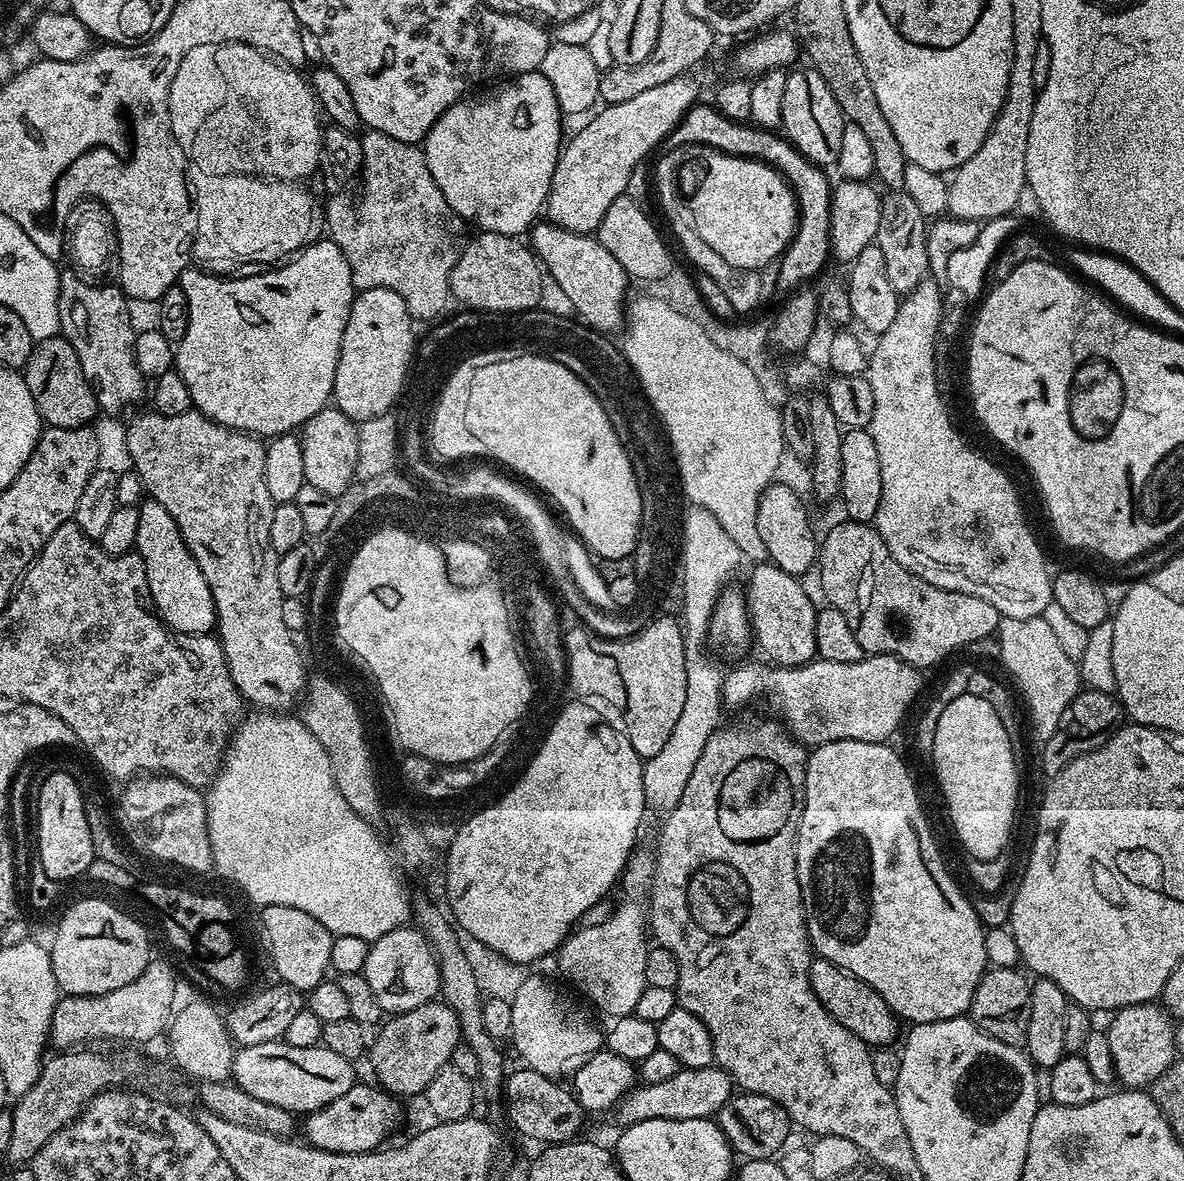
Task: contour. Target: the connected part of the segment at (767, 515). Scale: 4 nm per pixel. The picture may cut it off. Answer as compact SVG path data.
M773 482L760 495L758 502L758 518L756 525L758 526L758 534L760 541L764 547L767 559L771 563L777 564L783 572L789 572L791 576L803 577L803 572L808 567L815 565L818 560L818 536L812 533L812 524L808 521L808 512L804 509L802 501L796 497L796 492L788 484L780 484L781 482Z

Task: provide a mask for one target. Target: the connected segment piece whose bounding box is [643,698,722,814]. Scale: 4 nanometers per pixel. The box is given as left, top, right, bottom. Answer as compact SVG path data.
M686 698L682 705L682 715L678 717L670 738L666 738L666 746L658 750L658 754L647 757L644 766L644 802L649 809L659 814L667 814L674 806L678 806L678 798L682 798L682 790L686 790L686 782L690 782L690 774L694 774L694 766L698 762L702 749L710 734L721 727L722 718L712 718L712 712L704 712L700 706L700 698Z

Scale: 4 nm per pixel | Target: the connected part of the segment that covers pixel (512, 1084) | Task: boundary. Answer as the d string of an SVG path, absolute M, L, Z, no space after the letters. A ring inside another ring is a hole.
M527 1066L517 1072L509 1071L502 1089L503 1099L508 1099L508 1120L528 1140L537 1140L540 1146L567 1144L581 1135L586 1113L576 1101L575 1091L563 1088L563 1083L548 1079Z

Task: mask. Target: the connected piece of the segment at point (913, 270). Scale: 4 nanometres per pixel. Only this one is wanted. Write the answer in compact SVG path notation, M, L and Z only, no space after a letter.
M888 190L880 197L880 221L874 243L882 250L886 261L886 278L898 294L907 294L929 275L927 262L926 218L920 204L910 198L907 190Z

